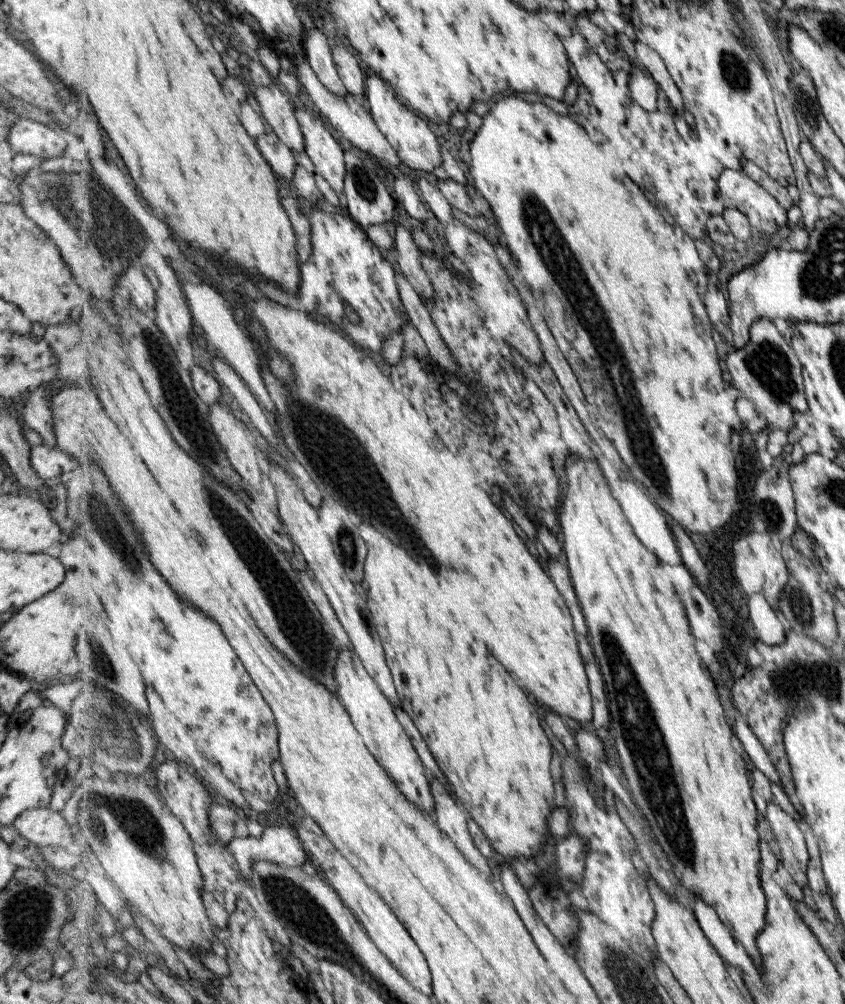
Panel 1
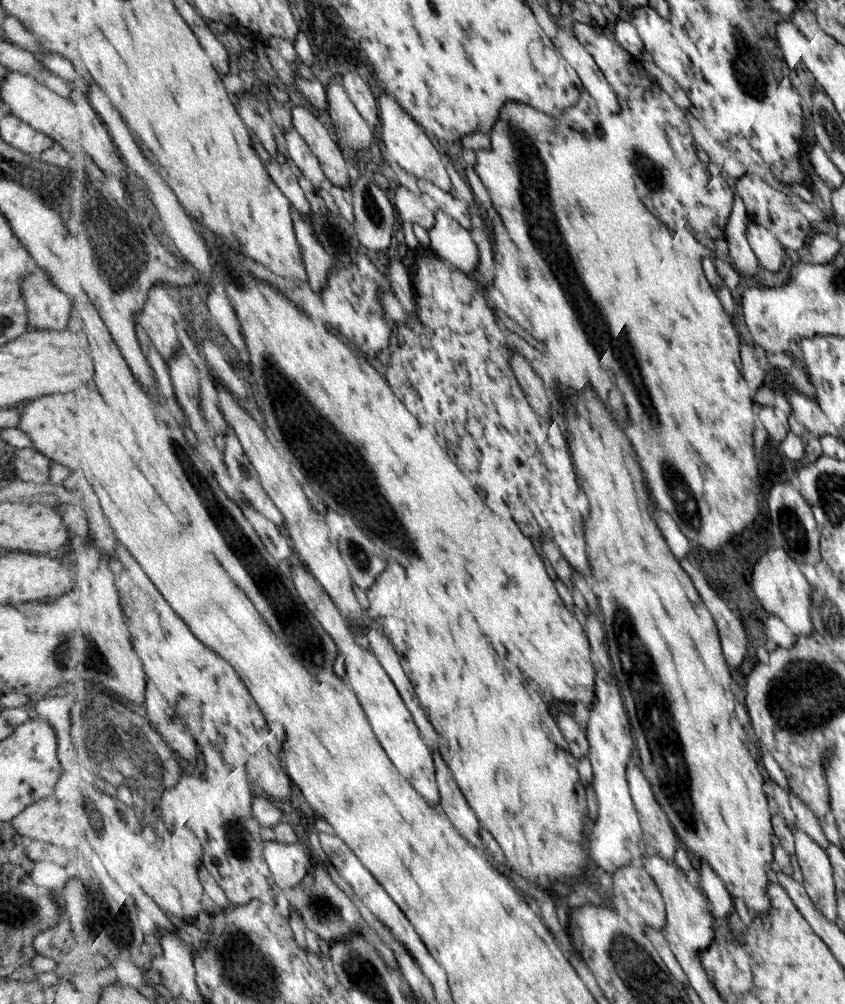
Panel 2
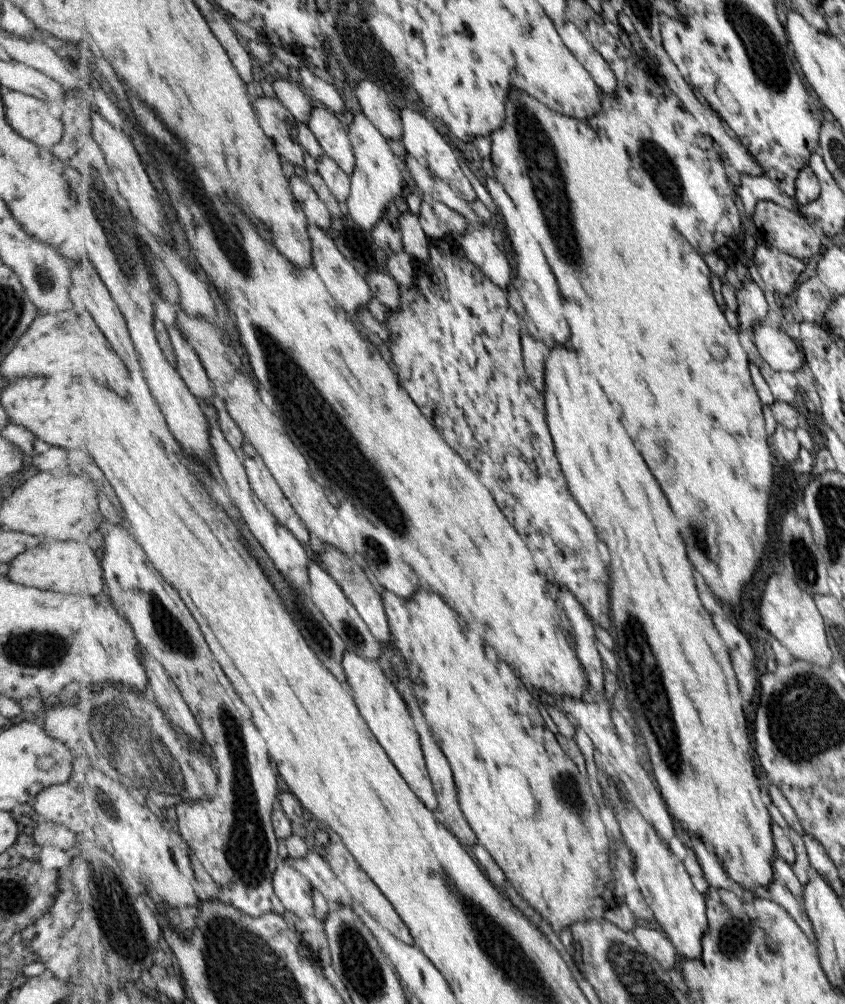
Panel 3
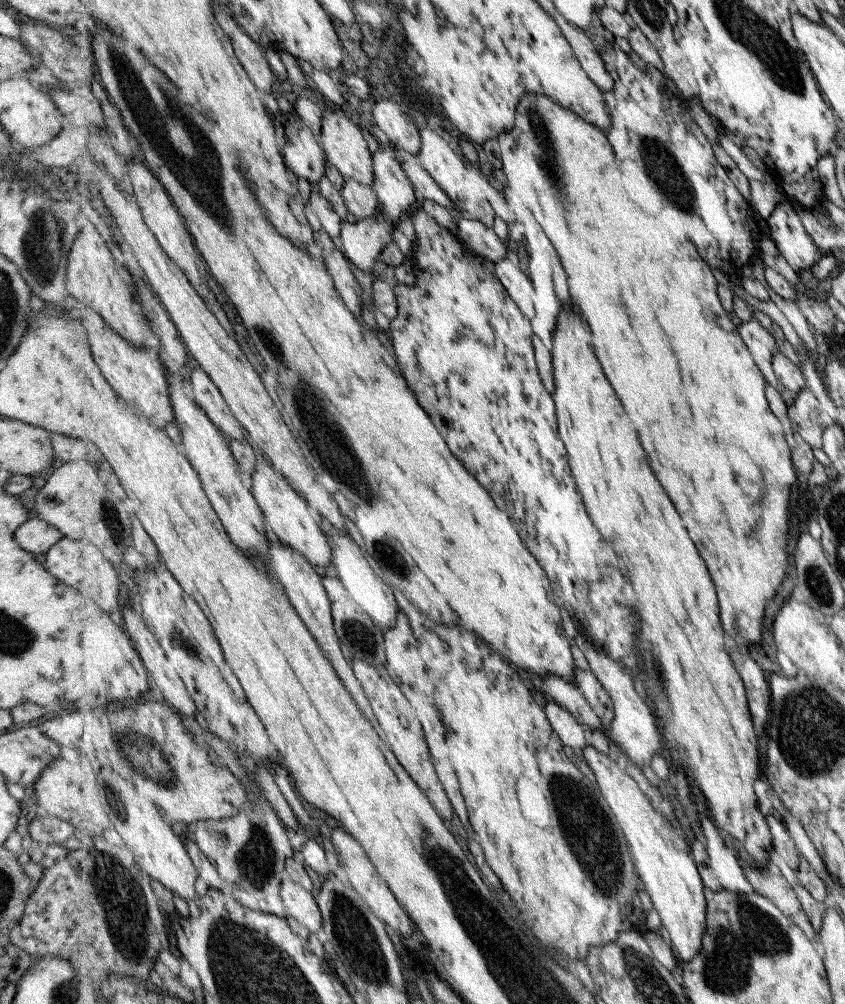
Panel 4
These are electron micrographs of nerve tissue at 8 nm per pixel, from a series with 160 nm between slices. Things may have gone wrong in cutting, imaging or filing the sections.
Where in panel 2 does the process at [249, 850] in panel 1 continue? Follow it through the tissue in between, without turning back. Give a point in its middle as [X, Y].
[291, 865]

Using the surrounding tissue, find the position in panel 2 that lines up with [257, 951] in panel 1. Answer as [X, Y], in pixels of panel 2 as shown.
[262, 945]

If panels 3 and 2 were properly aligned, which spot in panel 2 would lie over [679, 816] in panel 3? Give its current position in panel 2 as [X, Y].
[684, 810]

